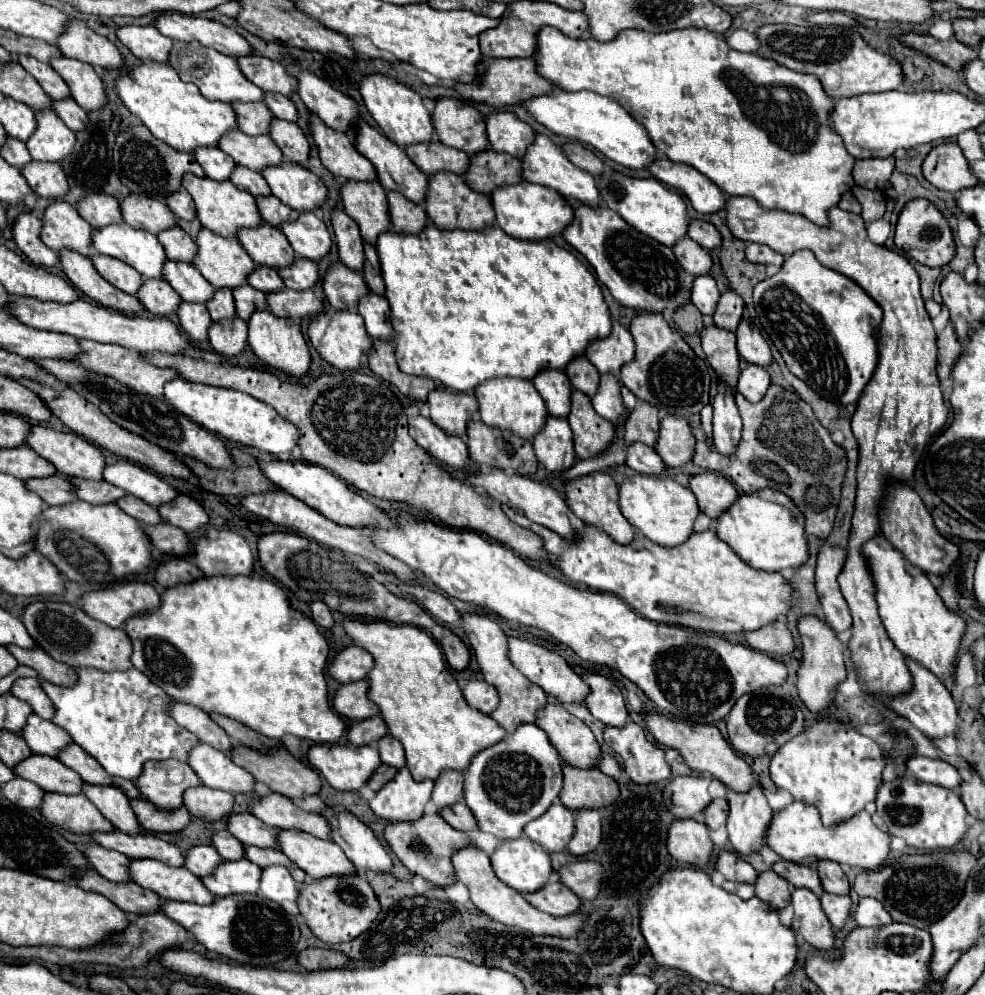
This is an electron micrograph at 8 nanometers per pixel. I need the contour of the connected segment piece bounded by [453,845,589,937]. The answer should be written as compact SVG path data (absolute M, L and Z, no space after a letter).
M475 845L465 847L461 851L457 851L453 855L453 867L455 867L455 875L461 883L465 883L465 887L471 893L471 901L475 903L475 907L479 911L483 911L485 915L489 915L493 921L509 925L509 927L519 927L523 931L529 931L533 935L553 935L553 937L575 937L589 921L587 913L571 913L565 917L553 917L549 913L539 911L537 907L529 905L529 901L521 895L521 893L513 893L513 889L509 889L507 885L501 885L501 881L497 881L497 875L493 873L491 861L489 857Z

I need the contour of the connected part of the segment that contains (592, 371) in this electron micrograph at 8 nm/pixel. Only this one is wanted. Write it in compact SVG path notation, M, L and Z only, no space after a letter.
M581 357L581 361L573 361L573 365L569 365L569 369L565 369L571 385L593 397L597 393L597 387L599 387L599 381L601 381L601 375L597 373L597 369L591 365L591 361L587 357Z

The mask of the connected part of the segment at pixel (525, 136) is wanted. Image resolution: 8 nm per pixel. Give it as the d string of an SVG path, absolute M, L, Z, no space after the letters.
M495 113L489 115L485 121L491 149L499 153L523 157L537 137L535 129L521 121L515 113Z

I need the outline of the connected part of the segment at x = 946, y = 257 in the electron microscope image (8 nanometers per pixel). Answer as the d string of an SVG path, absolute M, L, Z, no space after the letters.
M913 199L903 207L895 227L895 245L907 257L927 267L945 267L955 255L955 243L953 243L949 223L939 213L939 209L927 199Z

